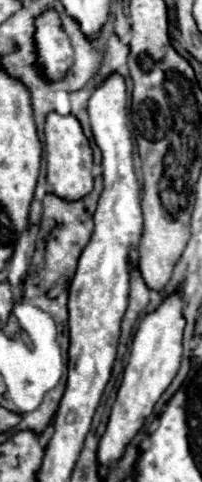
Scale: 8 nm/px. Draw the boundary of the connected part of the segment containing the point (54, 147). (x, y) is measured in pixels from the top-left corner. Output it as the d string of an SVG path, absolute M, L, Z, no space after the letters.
M49 113L45 121L45 151L47 151L47 183L51 185L53 193L65 201L79 201L93 189L93 155L79 121L73 115L57 115Z

